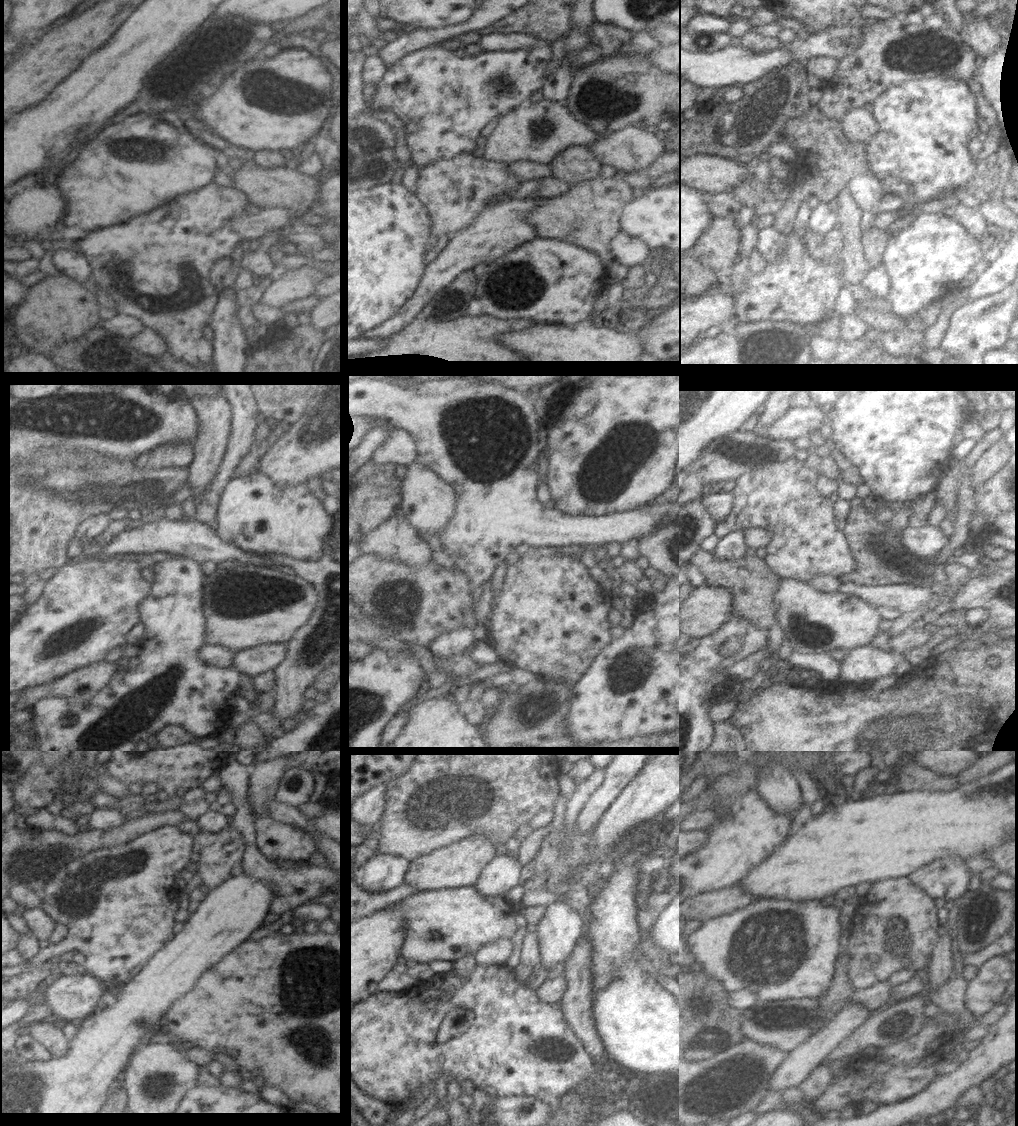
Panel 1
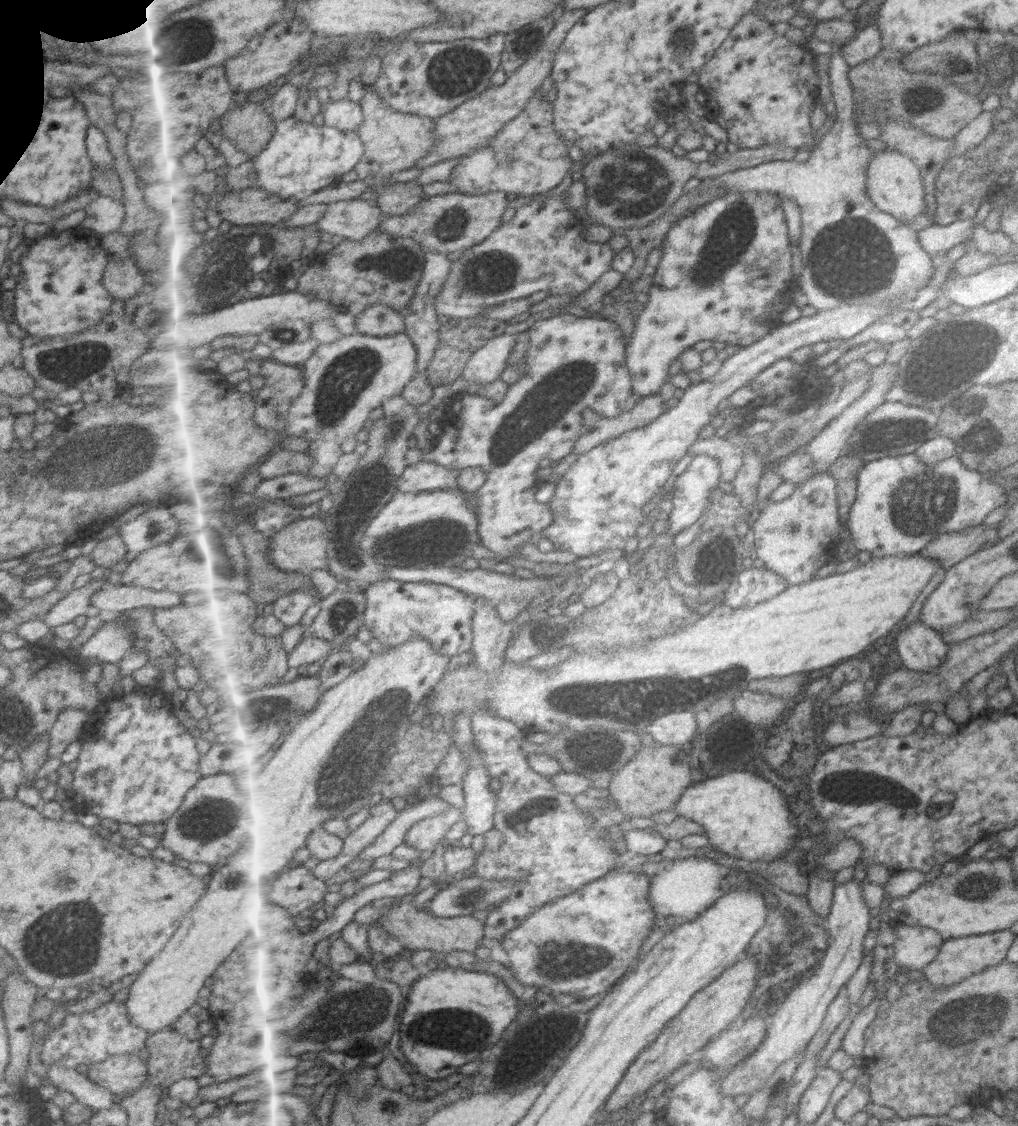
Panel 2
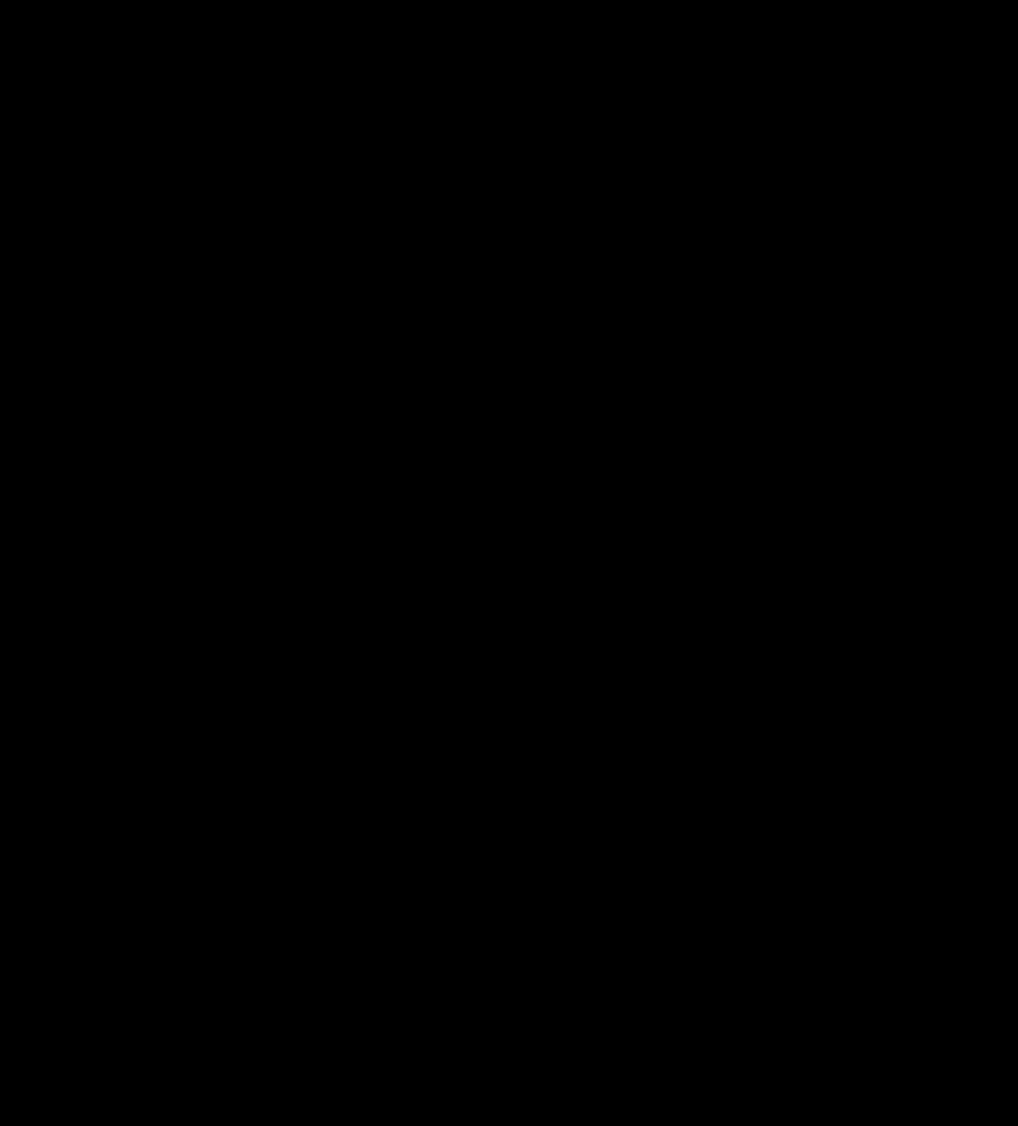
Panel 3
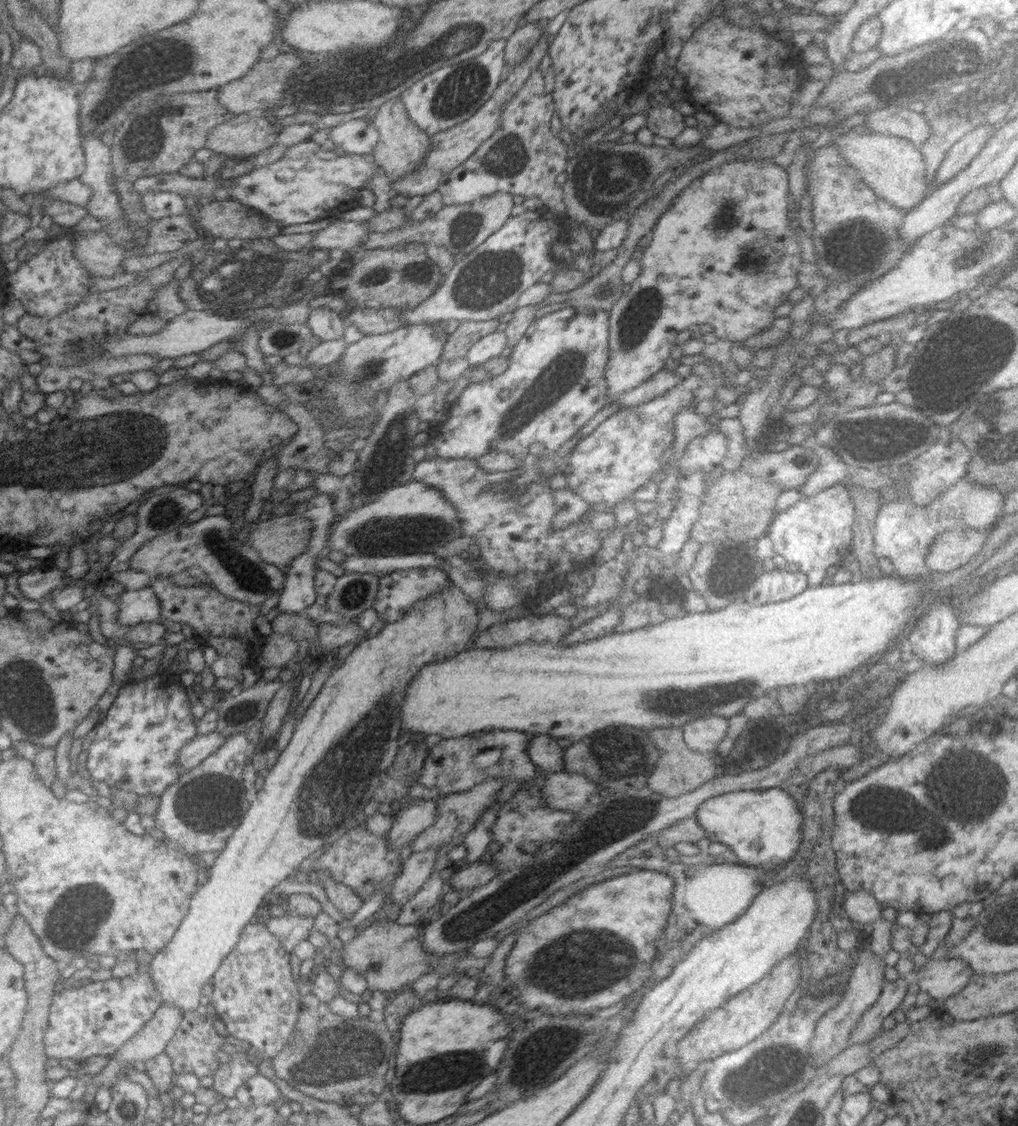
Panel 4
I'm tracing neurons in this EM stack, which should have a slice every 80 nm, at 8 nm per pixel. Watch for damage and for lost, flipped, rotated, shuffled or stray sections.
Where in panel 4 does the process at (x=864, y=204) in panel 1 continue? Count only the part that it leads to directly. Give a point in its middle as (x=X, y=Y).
(x=78, y=193)

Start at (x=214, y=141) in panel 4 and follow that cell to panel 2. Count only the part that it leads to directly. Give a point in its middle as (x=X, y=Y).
(x=248, y=127)

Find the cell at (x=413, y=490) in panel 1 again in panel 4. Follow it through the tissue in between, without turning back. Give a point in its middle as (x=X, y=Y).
(x=893, y=167)

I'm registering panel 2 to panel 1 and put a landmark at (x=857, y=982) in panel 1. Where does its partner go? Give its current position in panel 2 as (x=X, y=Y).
(x=829, y=475)

